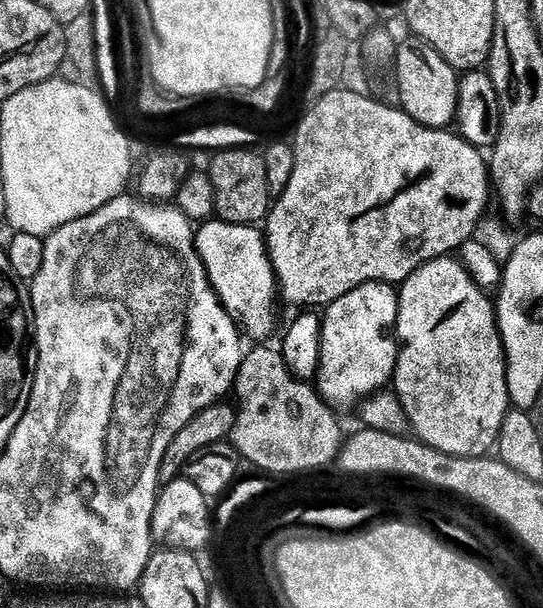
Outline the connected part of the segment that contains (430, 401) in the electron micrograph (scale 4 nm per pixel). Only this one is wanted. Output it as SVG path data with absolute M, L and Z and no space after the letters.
M443 257L441 259L434 259L431 263L425 263L420 269L416 269L416 273L412 273L412 277L408 277L403 283L400 284L400 290L398 291L398 326L396 328L396 338L400 344L398 349L398 368L394 370L394 378L392 380L392 390L395 395L400 397L402 402L402 412L406 414L406 422L409 430L414 430L413 434L423 443L428 446L432 446L437 450L444 452L448 455L458 455L460 458L476 458L478 456L485 456L487 452L491 450L498 442L498 434L502 428L502 423L506 420L507 411L511 410L512 404L510 401L510 394L508 393L508 381L506 380L506 350L502 344L502 334L498 328L498 312L496 310L496 303L493 298L482 288L476 285L476 281L472 281L472 277L466 272L466 267L461 261L454 257Z

